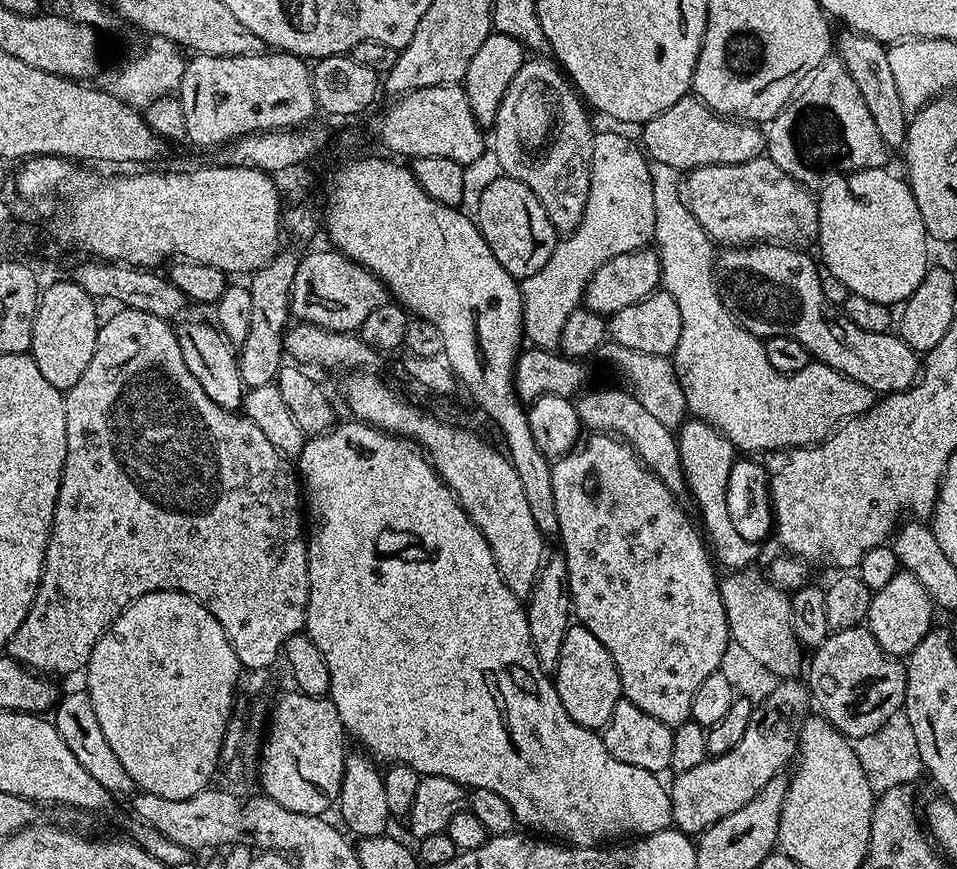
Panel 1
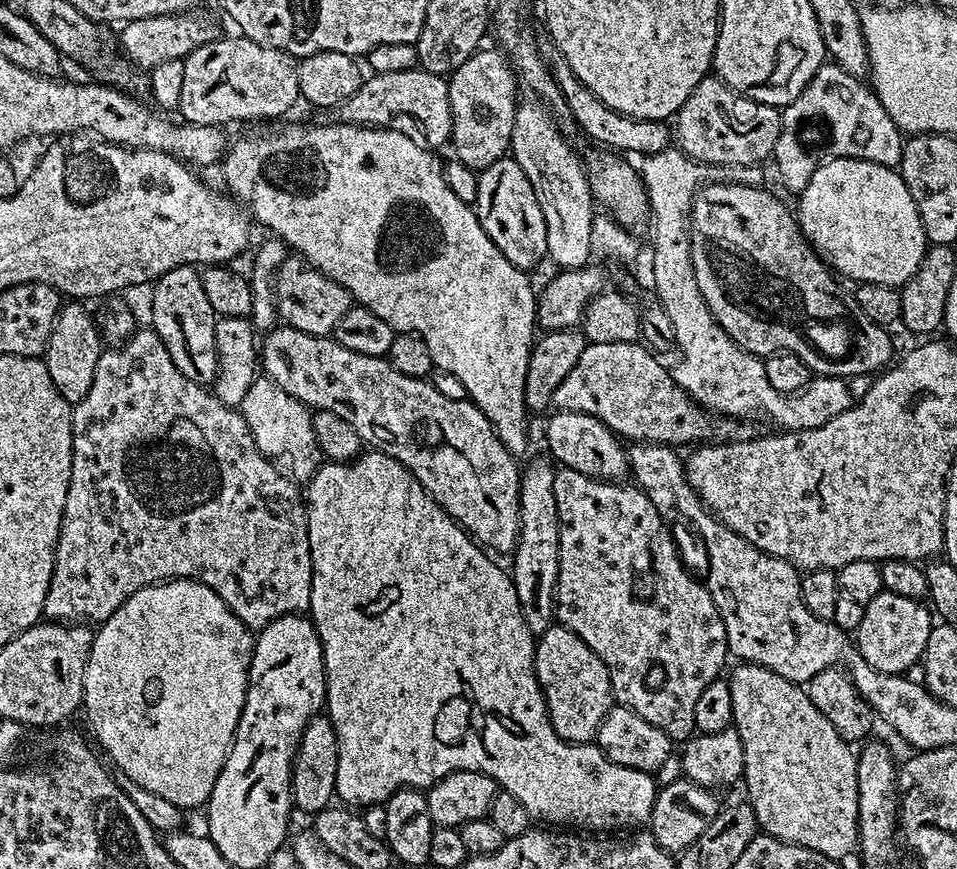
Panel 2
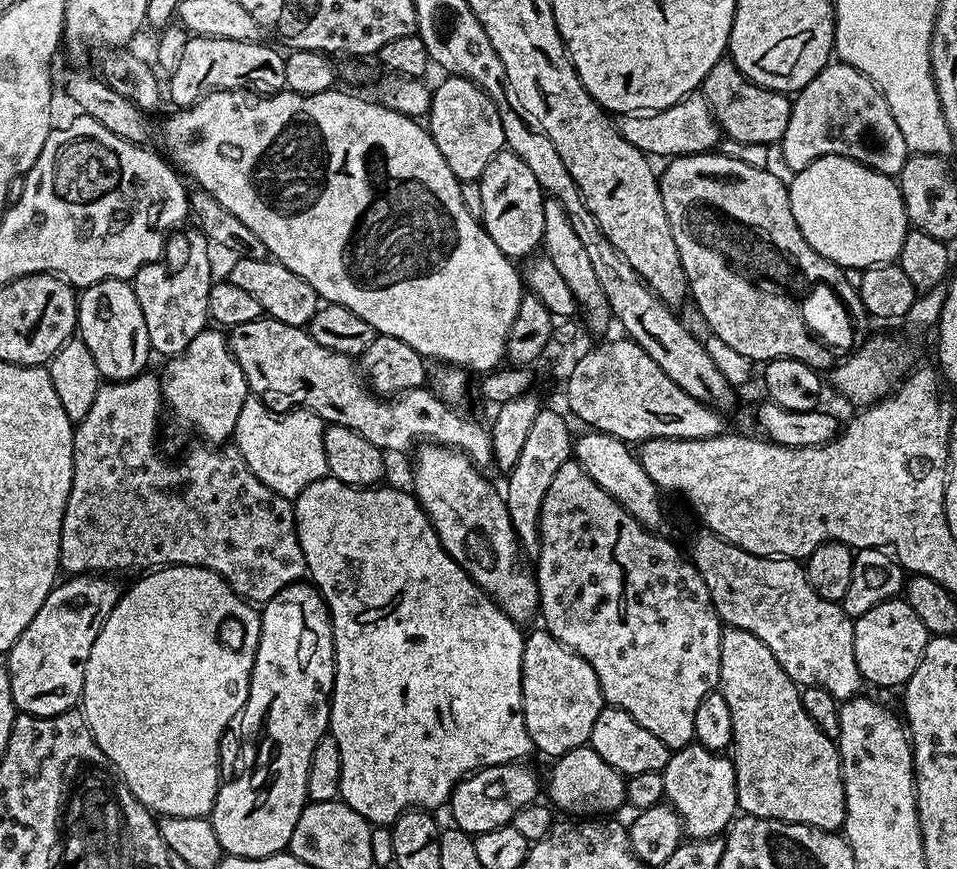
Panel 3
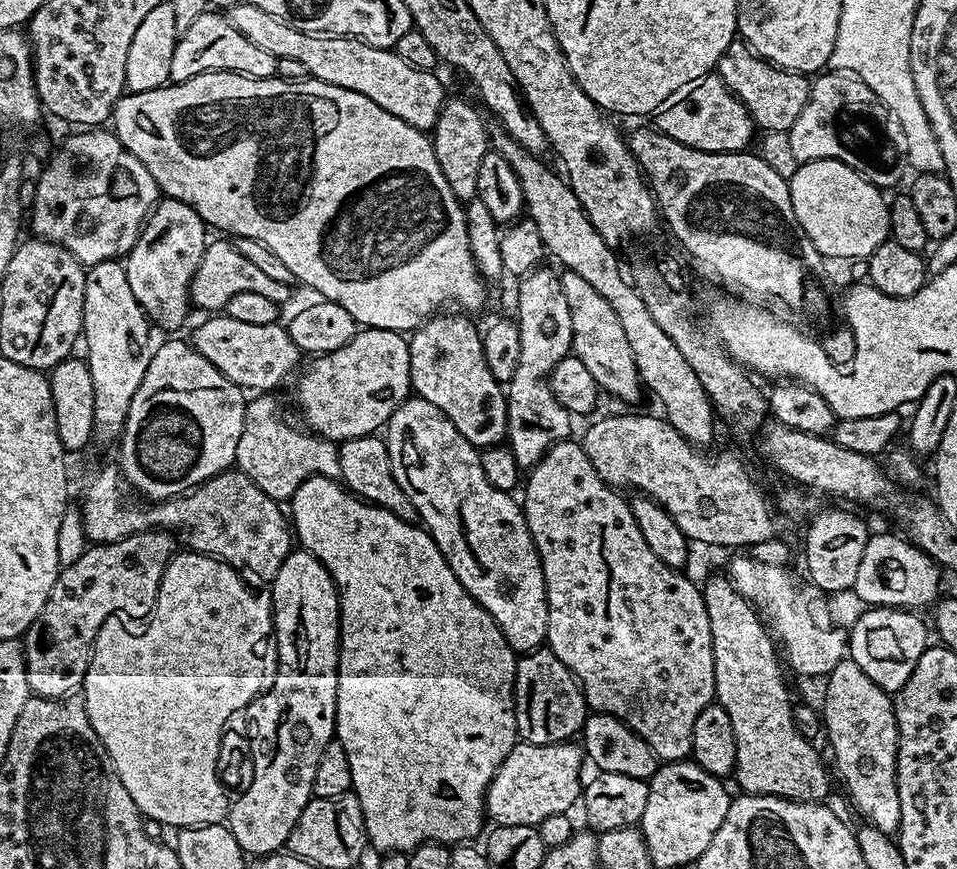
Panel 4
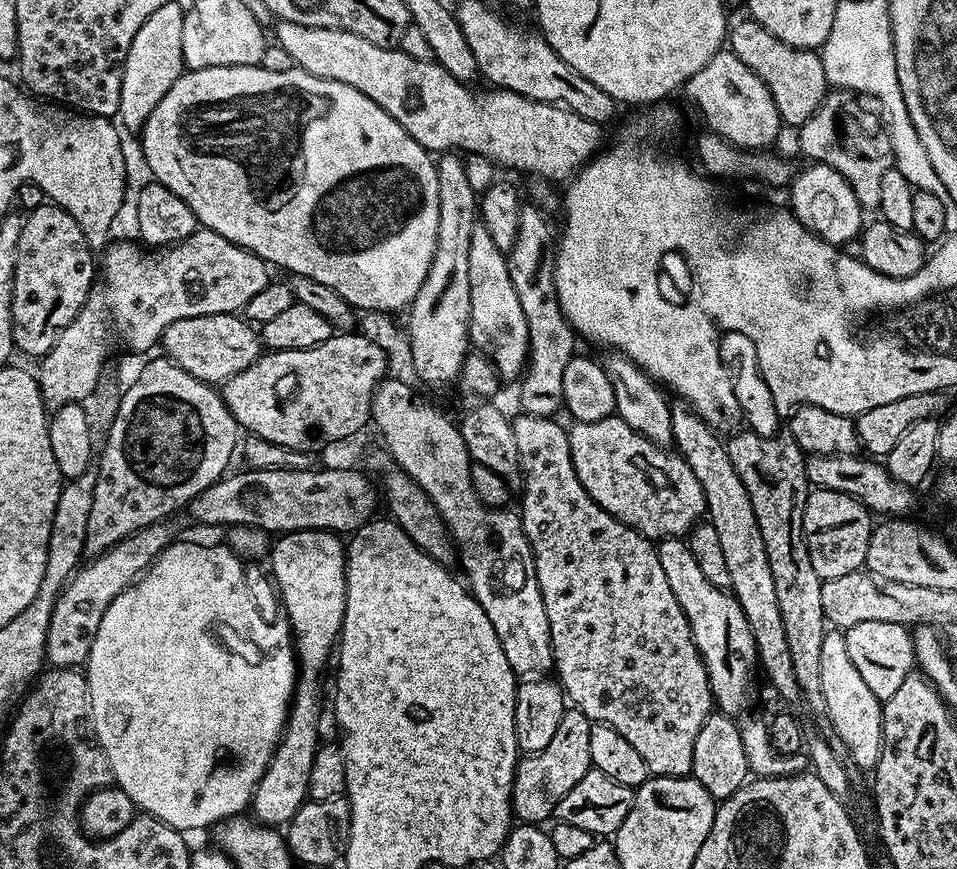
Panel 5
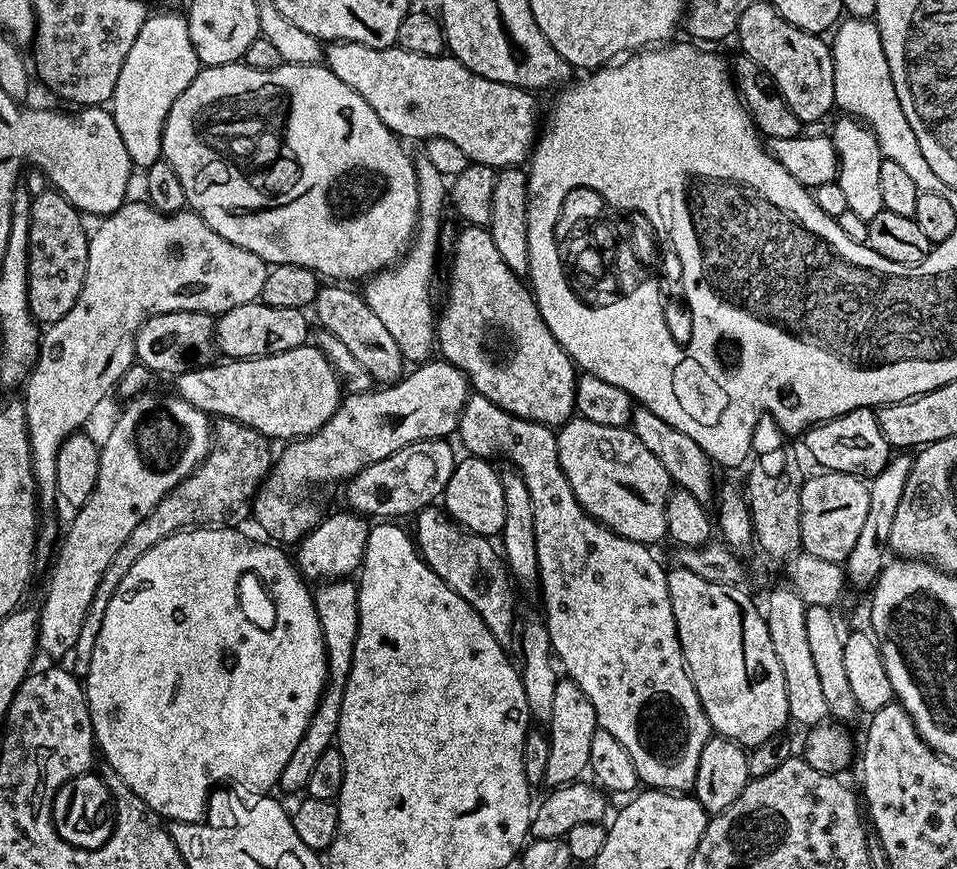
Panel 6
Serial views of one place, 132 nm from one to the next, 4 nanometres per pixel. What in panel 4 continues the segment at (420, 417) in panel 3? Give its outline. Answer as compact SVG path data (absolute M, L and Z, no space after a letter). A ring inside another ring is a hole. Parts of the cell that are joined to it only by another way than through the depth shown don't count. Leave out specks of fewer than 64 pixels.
M212 314L197 326L196 333L190 336L190 343L198 354L202 354L202 358L206 358L206 362L210 362L210 366L218 366L230 382L245 390L253 388L252 392L256 394L271 393L276 390L272 388L278 387L288 375L291 377L301 367L301 350L294 346L287 327L280 322L255 325L238 322L225 314Z

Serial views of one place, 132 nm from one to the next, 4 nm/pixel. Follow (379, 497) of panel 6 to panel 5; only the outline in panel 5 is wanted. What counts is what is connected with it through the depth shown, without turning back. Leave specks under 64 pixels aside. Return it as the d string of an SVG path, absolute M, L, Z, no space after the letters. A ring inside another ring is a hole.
M282 467L233 471L193 498L186 505L186 513L196 524L256 527L277 535L302 529L351 534L370 521L375 513L378 492L370 486L371 479L361 469L308 469Z

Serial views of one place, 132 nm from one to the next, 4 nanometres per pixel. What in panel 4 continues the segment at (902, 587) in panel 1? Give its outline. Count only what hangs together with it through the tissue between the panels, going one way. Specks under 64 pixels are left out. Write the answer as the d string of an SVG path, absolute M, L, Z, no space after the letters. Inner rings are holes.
M875 606L869 607L867 610L864 610L864 613L861 614L860 617L856 620L856 625L853 626L852 632L850 628L850 635L846 640L846 648L850 653L850 659L854 662L858 662L858 666L862 666L862 674L866 674L866 678L870 678L870 682L874 682L879 686L883 692L889 694L895 694L899 692L901 686L906 682L906 678L910 678L910 674L914 674L914 666L918 666L918 658L922 658L922 654L926 649L930 647L930 640L928 640L928 634L930 636L930 628L929 625L923 624L922 621L919 620L917 613L912 610L905 610L903 608L877 608Z

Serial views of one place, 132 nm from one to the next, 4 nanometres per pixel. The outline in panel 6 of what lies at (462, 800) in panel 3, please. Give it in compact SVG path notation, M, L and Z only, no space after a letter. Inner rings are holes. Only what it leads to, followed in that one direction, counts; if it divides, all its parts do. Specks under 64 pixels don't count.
M567 678L557 679L554 686L554 710L548 745L550 746L550 762L546 762L546 774L544 784L549 789L560 788L564 784L579 781L580 776L589 771L590 742L594 738L598 725L594 706L586 694L582 694L582 686L578 686L573 680Z

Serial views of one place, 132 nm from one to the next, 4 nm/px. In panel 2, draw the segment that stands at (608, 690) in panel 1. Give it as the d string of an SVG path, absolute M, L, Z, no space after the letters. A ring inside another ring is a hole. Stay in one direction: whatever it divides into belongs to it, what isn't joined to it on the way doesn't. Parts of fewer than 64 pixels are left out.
M554 622L536 640L534 670L557 734L569 744L595 741L600 723L614 706L610 674L602 658L598 658L574 630L566 630L566 626Z

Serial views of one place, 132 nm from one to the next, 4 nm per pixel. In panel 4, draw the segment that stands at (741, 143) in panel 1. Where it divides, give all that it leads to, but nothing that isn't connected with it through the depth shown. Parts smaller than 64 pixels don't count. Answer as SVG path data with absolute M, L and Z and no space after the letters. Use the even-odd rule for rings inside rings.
M737 38L726 46L722 58L718 58L714 69L716 75L726 82L726 86L746 106L746 110L752 116L752 123L757 129L762 128L765 133L770 131L784 131L798 122L798 114L808 101L808 95L812 89L809 77L802 72L787 72L763 60L752 51L749 44Z

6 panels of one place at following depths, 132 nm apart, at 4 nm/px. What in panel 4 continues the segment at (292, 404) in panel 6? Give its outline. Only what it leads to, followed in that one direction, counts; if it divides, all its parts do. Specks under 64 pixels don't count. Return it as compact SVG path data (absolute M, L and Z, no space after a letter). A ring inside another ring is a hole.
M361 327L346 346L313 360L316 361L295 377L296 404L309 425L304 424L327 440L343 442L379 433L412 392L410 350L403 332Z

